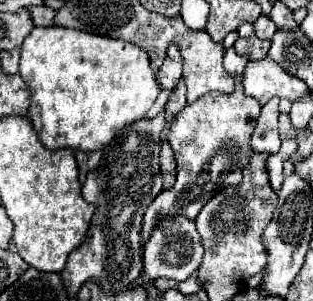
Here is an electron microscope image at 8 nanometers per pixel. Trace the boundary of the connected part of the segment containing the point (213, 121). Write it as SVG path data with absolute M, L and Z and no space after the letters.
M235 48L225 52L225 70L235 78L235 92L233 94L219 94L211 92L201 96L197 102L187 104L179 114L175 114L167 140L175 152L177 160L177 182L173 188L163 190L147 208L143 218L143 242L149 238L151 230L157 224L157 216L177 216L183 214L189 220L195 220L199 210L207 204L215 192L221 188L241 184L243 166L249 164L251 156L255 154L249 140L253 128L257 124L257 116L261 114L261 104L257 100L243 94L241 86L241 72L245 72L245 64L249 62L247 56L239 56Z

